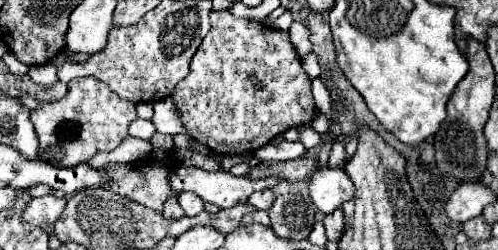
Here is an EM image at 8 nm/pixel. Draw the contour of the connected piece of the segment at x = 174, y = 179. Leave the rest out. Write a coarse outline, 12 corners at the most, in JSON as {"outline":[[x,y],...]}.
{"outline":[[195,166],[171,170],[175,192],[195,192],[219,208],[245,204],[281,176],[247,180]]}

